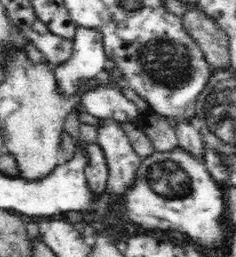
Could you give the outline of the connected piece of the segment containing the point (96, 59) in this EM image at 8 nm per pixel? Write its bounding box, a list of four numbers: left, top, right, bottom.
[53,28,108,96]

